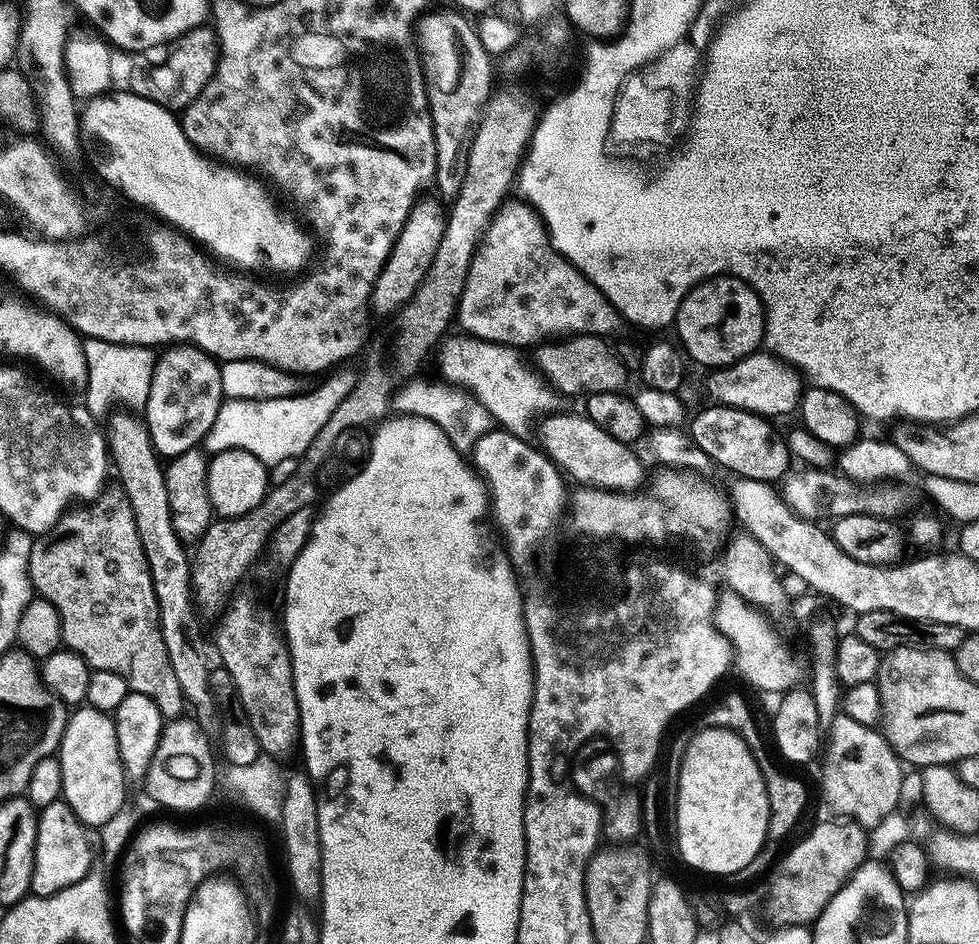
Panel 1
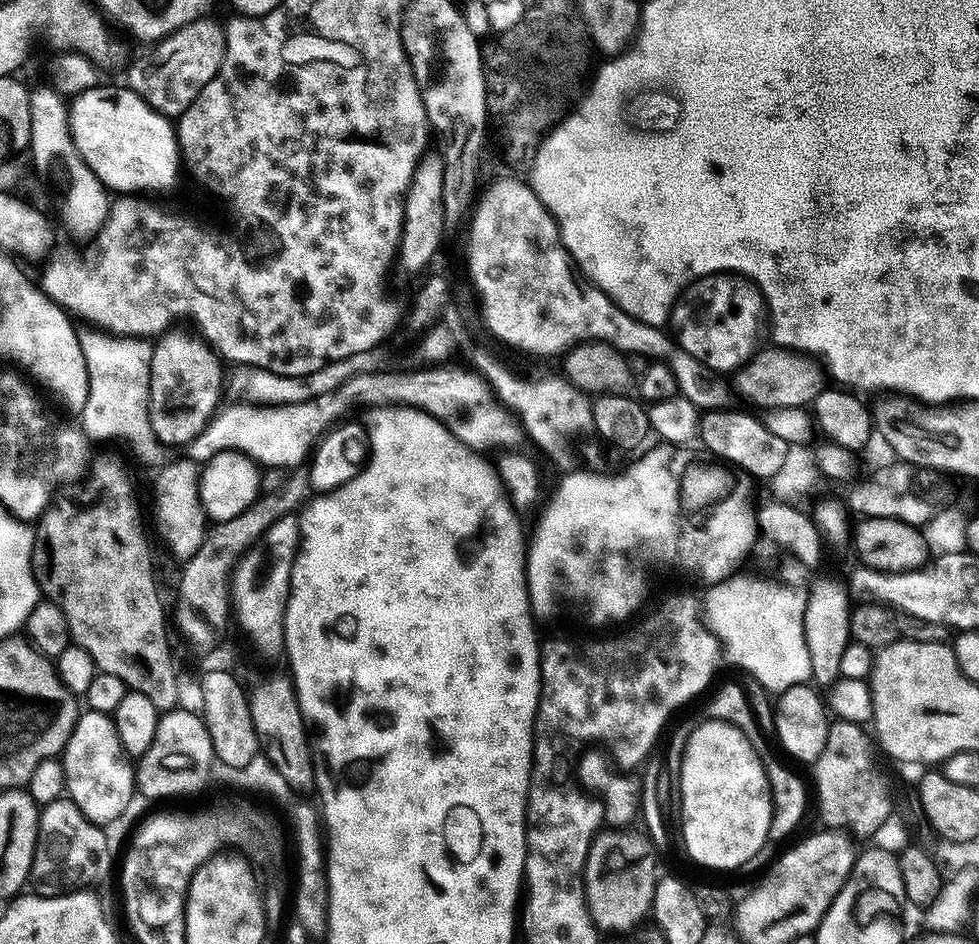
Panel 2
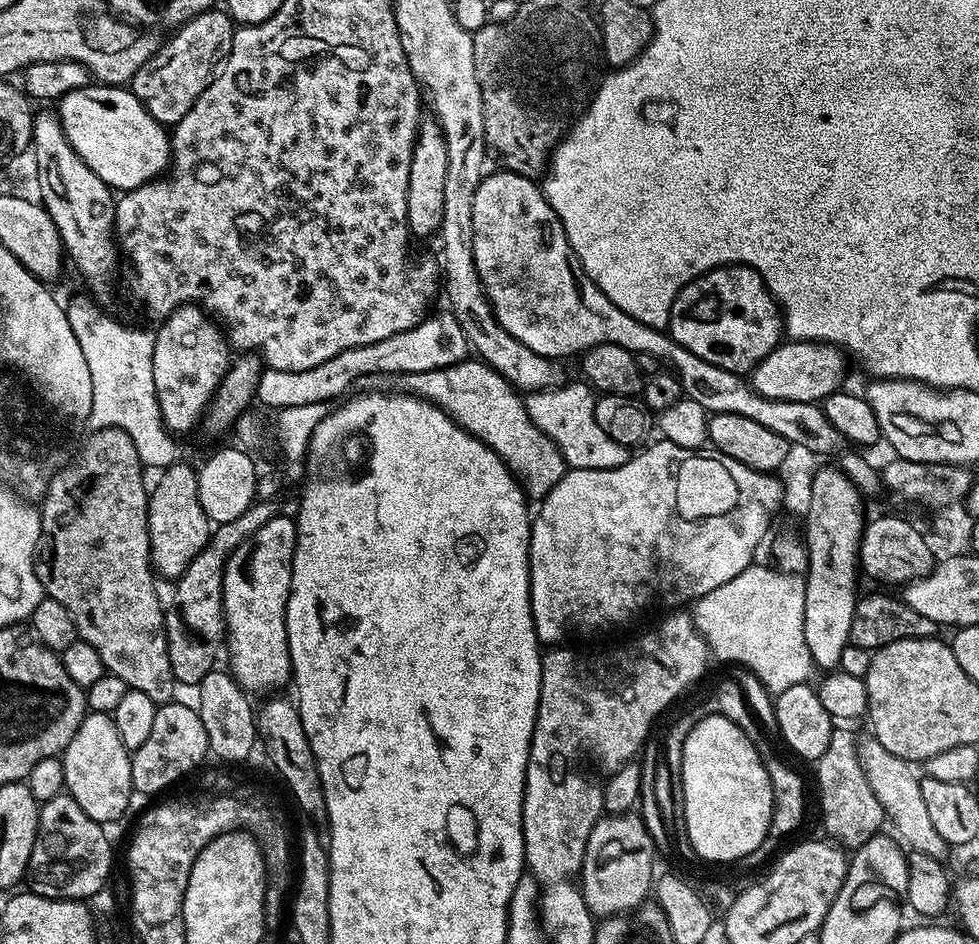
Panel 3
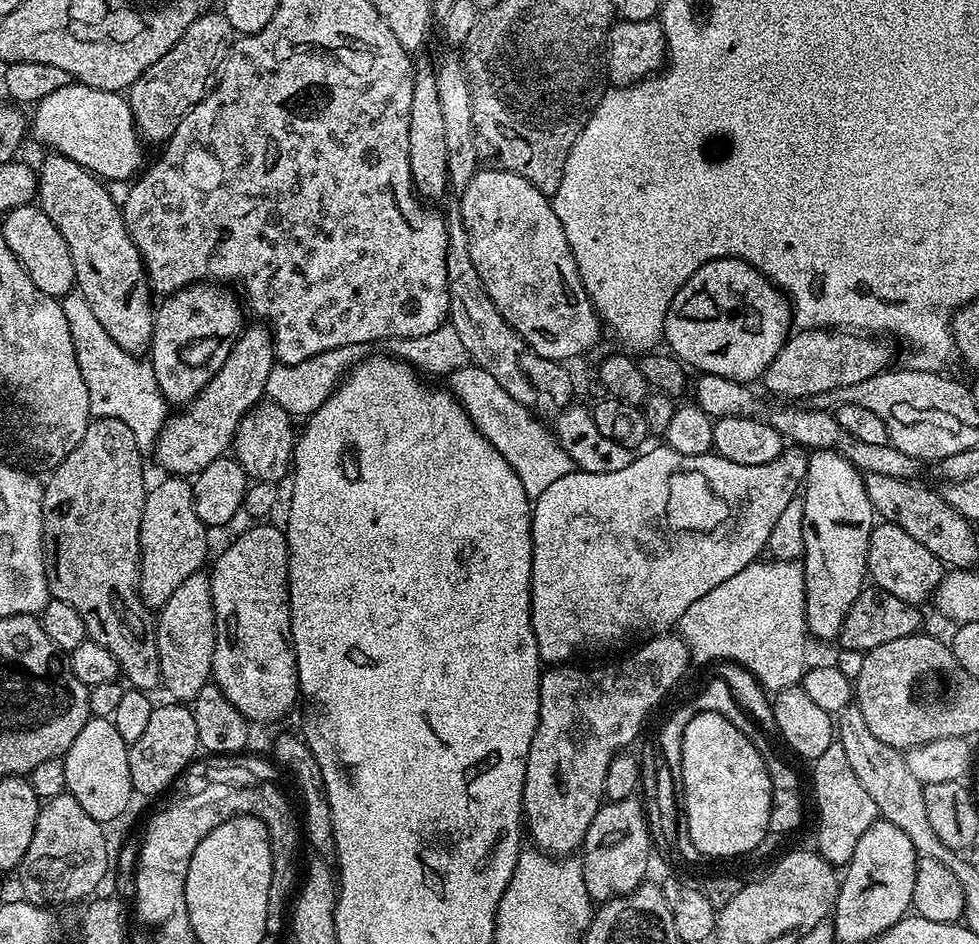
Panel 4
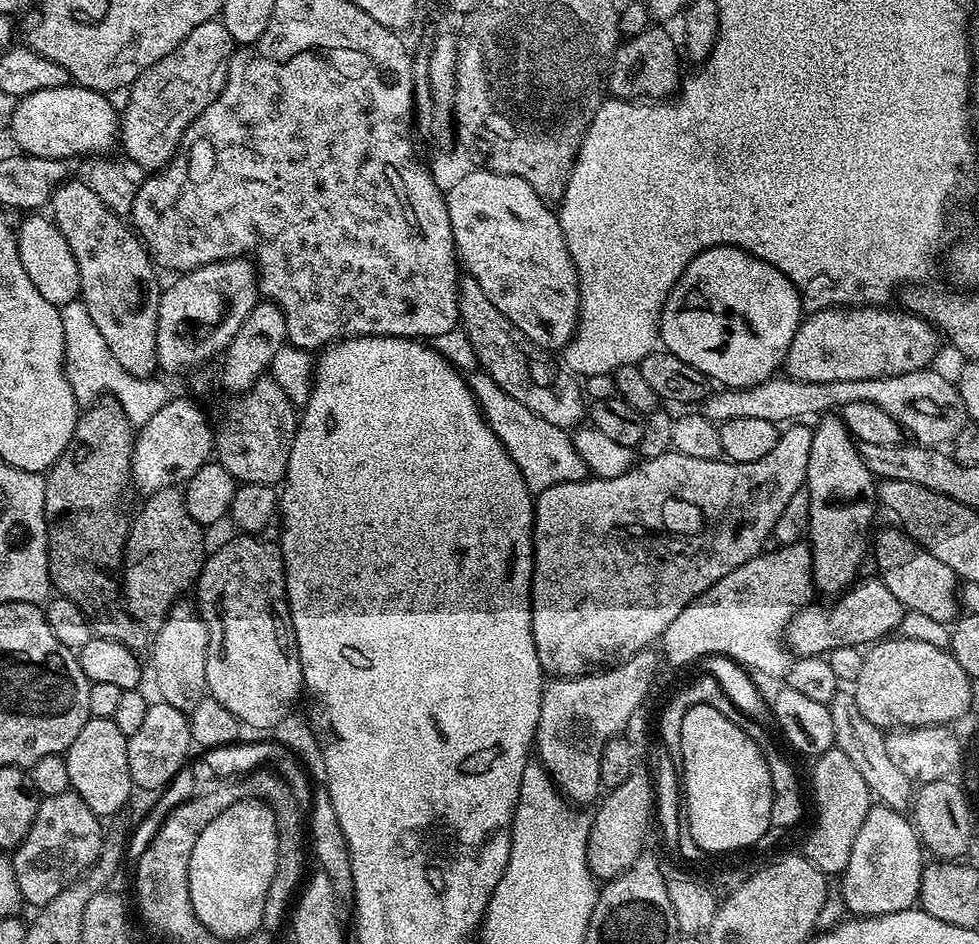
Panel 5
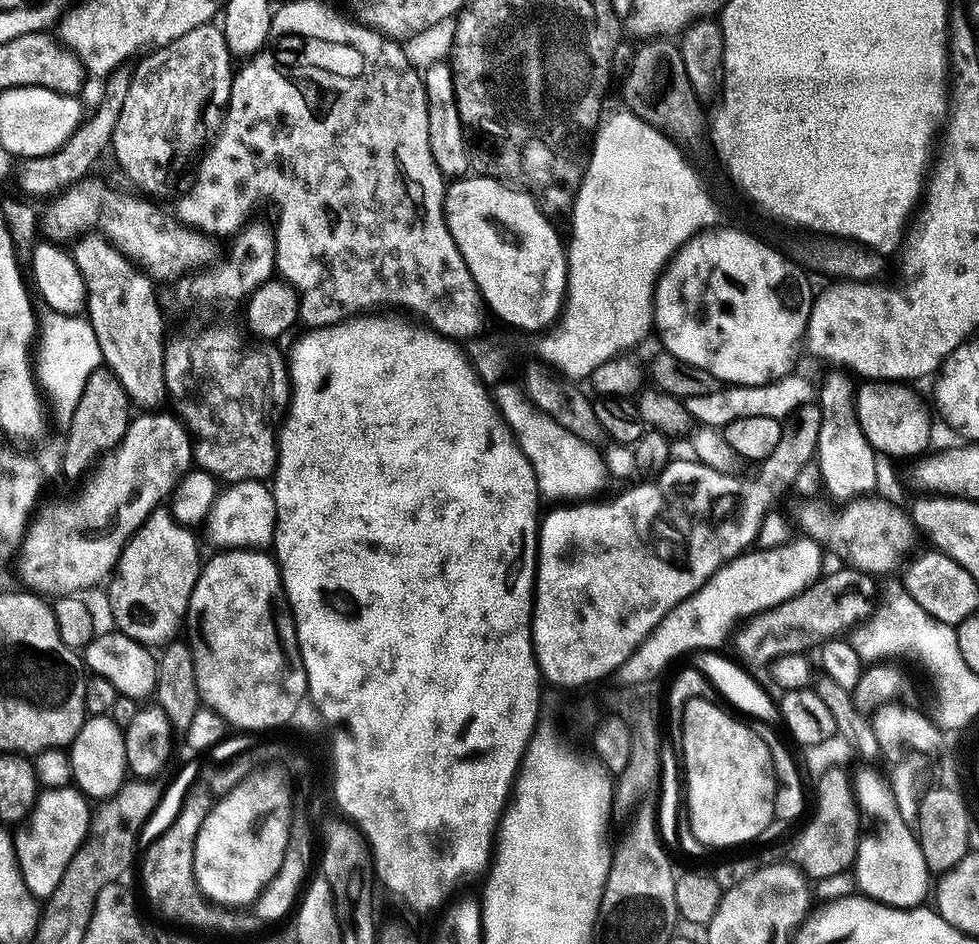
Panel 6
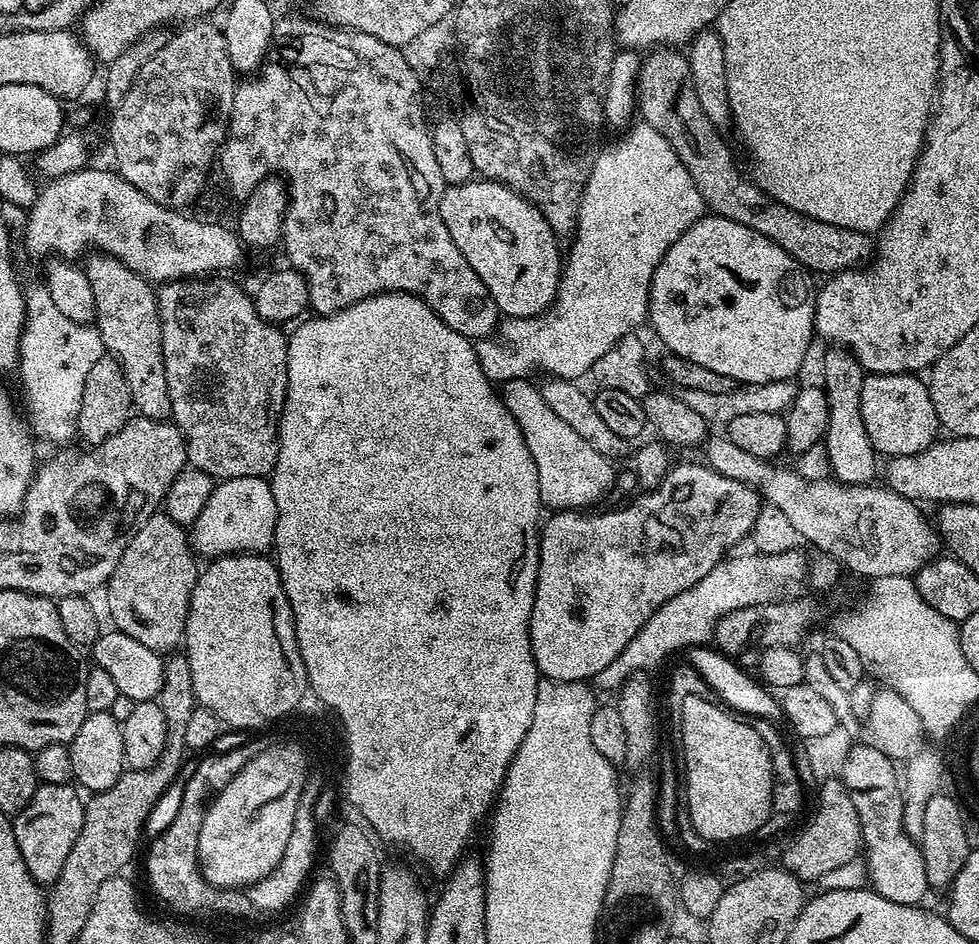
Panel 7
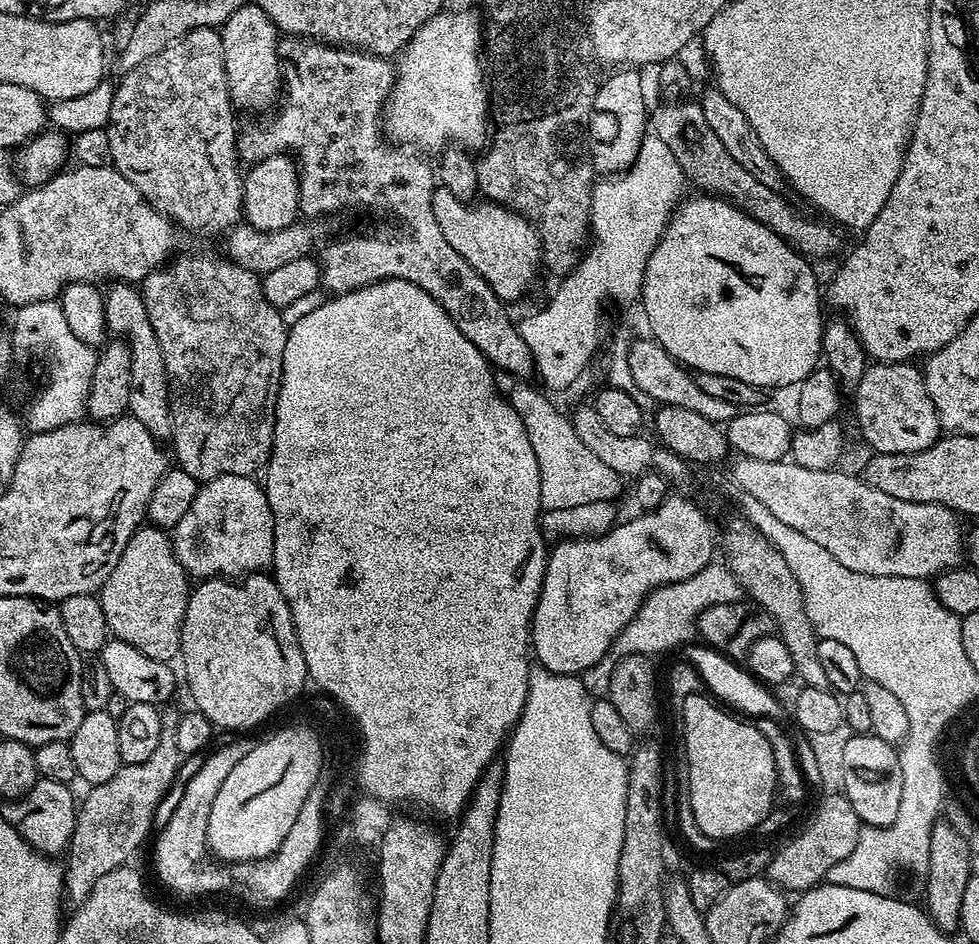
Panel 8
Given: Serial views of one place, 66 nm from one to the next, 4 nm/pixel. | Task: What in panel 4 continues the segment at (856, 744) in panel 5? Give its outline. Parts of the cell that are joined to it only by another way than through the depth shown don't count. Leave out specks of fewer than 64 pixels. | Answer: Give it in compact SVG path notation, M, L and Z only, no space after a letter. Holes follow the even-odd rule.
M849 706L838 716L838 742L842 750L846 750L846 759L850 761L850 770L854 770L854 778L862 782L866 794L874 801L879 819L890 822L914 842L914 850L917 857L925 856L942 862L942 866L956 868L960 860L952 856L954 848L948 848L934 834L934 826L930 826L930 818L926 818L926 798L924 797L924 785L914 774L910 774L910 766L906 766L904 752L888 745L881 738L876 738L873 731L866 726L862 718L862 711L856 706Z

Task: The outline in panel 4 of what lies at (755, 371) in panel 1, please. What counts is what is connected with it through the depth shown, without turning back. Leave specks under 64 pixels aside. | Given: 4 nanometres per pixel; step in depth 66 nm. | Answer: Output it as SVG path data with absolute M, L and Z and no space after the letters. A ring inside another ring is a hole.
M805 328L789 335L774 362L765 370L762 384L776 396L788 396L784 398L800 402L803 396L815 398L835 388L854 386L854 382L866 382L866 378L874 378L874 374L889 367L892 352L880 340L883 339L851 330Z

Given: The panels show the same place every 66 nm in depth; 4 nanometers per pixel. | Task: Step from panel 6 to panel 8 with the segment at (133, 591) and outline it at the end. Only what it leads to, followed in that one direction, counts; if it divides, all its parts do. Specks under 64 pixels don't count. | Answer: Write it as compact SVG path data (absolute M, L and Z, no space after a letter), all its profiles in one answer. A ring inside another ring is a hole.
M141 526L132 535L130 542L126 542L126 550L122 550L118 566L110 570L110 578L106 578L106 582L98 589L98 599L102 614L106 614L108 631L115 639L130 642L130 646L134 646L134 650L142 650L146 658L172 662L180 654L182 622L186 614L189 591L190 577L172 553L169 533L155 526Z

